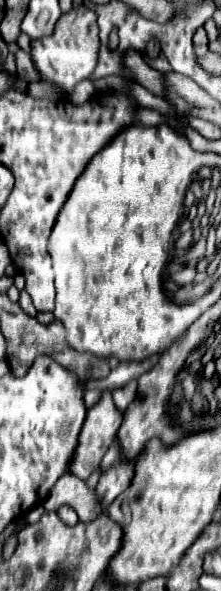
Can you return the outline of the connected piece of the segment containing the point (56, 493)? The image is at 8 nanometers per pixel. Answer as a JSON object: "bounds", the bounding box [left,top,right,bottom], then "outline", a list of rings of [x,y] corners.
{"bounds":[44,475,104,523],"outline":[[[62,475],[44,501],[46,511],[56,511],[62,505],[72,507],[82,523],[90,523],[104,515],[104,507],[98,501],[96,491],[74,475]]]}

